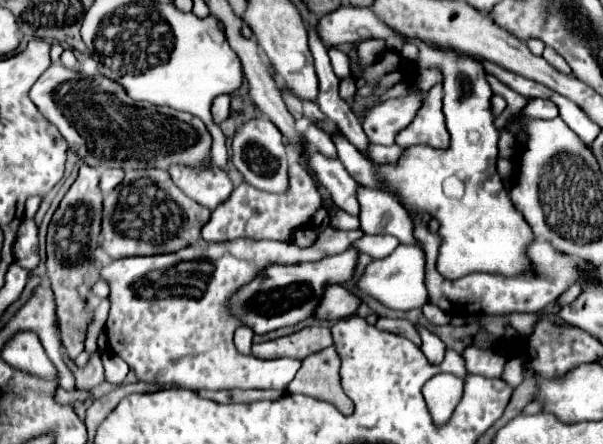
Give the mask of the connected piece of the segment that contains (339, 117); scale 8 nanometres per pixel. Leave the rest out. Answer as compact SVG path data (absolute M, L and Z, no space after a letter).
M308 27L308 47L314 57L314 67L316 67L316 75L318 75L316 103L326 113L326 117L338 125L338 129L348 137L348 141L362 155L366 155L370 141L362 129L362 123L352 113L350 103L340 99L340 95L338 95L338 77L332 71L332 65L328 59L328 47L322 43L316 27Z

